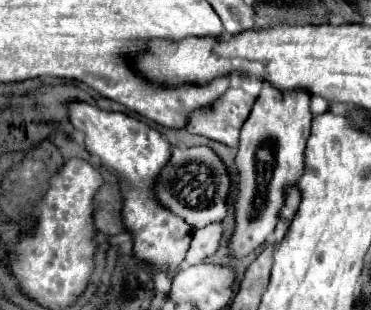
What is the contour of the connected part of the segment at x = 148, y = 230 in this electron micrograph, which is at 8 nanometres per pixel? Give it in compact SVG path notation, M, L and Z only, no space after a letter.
M70 101L68 103L70 123L84 133L86 149L100 157L104 165L116 169L120 175L120 185L124 193L124 225L134 233L134 255L142 261L148 261L154 269L166 271L174 269L184 261L184 255L192 241L192 227L184 219L176 217L154 201L154 181L160 175L160 169L170 157L170 143L162 135L148 127L146 123L114 111L102 111L96 105Z

